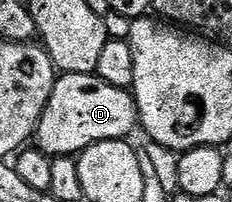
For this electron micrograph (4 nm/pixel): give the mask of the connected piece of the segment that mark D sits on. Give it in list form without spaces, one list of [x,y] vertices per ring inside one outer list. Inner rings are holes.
[[[64,73],[50,93],[50,101],[36,126],[34,143],[49,157],[76,157],[98,141],[127,140],[139,121],[136,96],[131,90],[110,85],[110,81],[102,81],[95,73]]]

